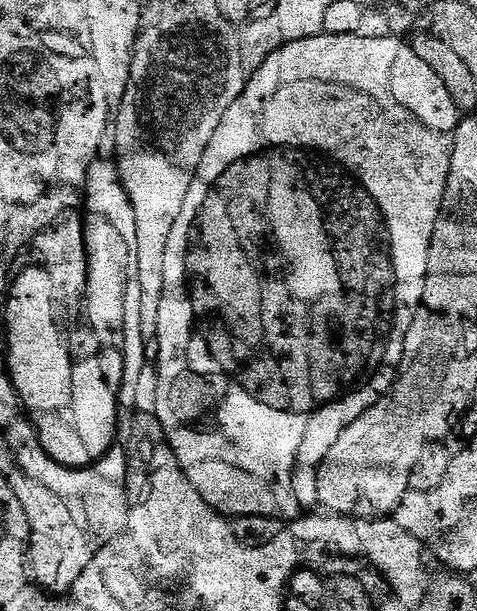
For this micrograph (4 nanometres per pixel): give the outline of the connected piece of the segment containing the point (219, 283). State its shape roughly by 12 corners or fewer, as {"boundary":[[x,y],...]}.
{"boundary":[[396,36],[250,76],[174,215],[158,434],[312,511],[461,120]]}

